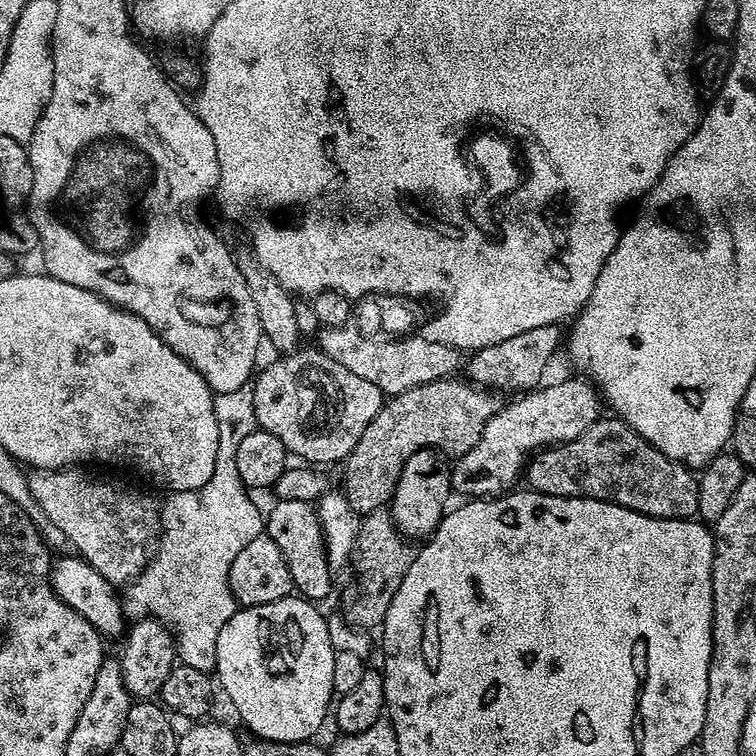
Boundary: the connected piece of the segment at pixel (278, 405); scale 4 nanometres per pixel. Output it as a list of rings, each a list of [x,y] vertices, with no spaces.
[[[301,347],[259,369],[250,388],[252,415],[259,431],[274,434],[293,457],[305,456],[312,466],[339,465],[358,446],[362,430],[370,426],[386,397],[374,382],[350,374],[346,366],[312,348]]]

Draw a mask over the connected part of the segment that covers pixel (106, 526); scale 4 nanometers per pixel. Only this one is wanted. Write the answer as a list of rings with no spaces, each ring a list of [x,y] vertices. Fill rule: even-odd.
[[[80,466],[70,468],[38,468],[28,472],[30,492],[42,510],[46,510],[46,516],[58,526],[68,539],[71,547],[81,560],[86,561],[106,582],[113,586],[131,585],[139,576],[140,571],[148,565],[154,551],[154,545],[160,535],[160,510],[161,505],[156,504],[152,496],[139,492],[136,488],[123,488],[120,484],[111,484],[108,480],[99,480],[91,476],[91,471]]]

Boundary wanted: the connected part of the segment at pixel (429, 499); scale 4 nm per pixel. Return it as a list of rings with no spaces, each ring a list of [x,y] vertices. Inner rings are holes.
[[[420,448],[410,454],[410,458],[406,458],[406,466],[402,466],[402,474],[390,501],[390,511],[396,529],[416,542],[431,536],[440,524],[440,519],[444,517],[449,507],[448,495],[453,495],[453,492],[449,461],[437,449]]]

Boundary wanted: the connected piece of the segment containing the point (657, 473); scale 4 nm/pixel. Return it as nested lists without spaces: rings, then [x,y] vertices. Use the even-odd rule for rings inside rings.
[[[601,418],[577,440],[553,444],[533,455],[526,465],[527,487],[551,496],[581,496],[591,500],[609,500],[611,504],[646,514],[659,520],[691,520],[698,513],[698,476],[687,464],[666,458],[649,440],[637,434],[619,418]]]

